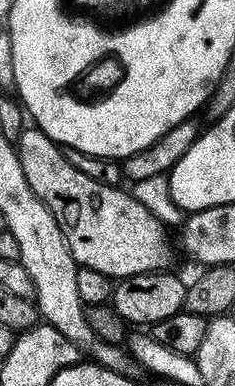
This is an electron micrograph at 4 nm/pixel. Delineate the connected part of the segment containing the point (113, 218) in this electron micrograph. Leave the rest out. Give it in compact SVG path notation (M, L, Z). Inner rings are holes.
M23 128L16 138L16 148L28 187L49 207L52 215L60 223L72 259L79 267L100 271L111 279L121 279L137 273L148 273L161 266L158 264L162 261L162 249L158 244L162 241L162 225L154 218L155 214L136 196L126 194L122 187L103 185L101 181L83 177L79 169L70 166L65 152L59 145L40 128Z

